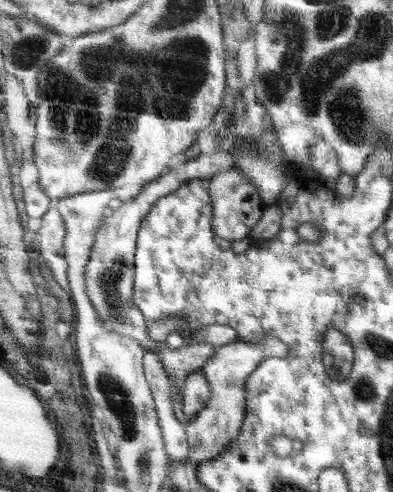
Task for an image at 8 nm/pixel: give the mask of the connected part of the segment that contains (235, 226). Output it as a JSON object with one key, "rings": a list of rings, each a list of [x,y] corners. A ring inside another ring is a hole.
{"rings":[[[237,167],[214,174],[206,184],[213,205],[212,231],[217,239],[224,238],[231,242],[248,237],[268,207],[261,199],[257,187]]]}

